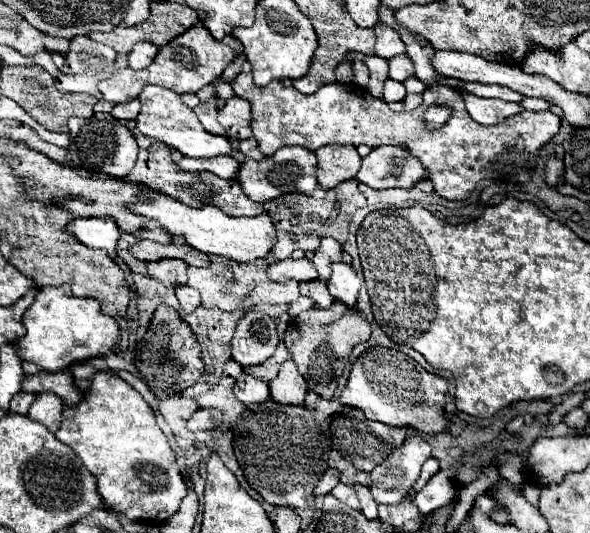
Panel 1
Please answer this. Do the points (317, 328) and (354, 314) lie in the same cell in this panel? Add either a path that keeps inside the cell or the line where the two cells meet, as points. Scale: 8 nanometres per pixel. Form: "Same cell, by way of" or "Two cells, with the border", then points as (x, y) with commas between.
Same cell, by way of (329, 328)

